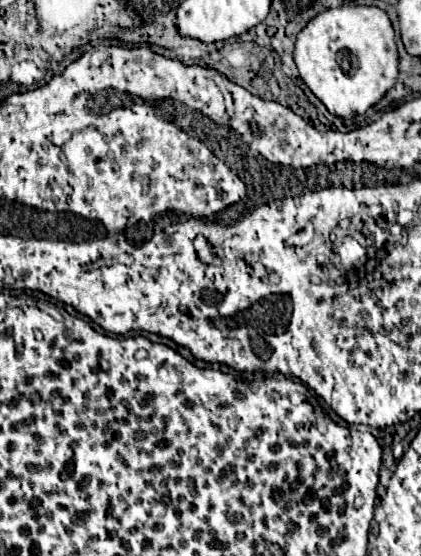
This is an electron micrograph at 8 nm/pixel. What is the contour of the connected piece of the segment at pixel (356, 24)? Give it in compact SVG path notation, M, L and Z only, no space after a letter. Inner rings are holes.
M341 5L315 15L297 35L293 59L313 95L343 119L365 113L397 81L395 31L389 15L373 5Z

